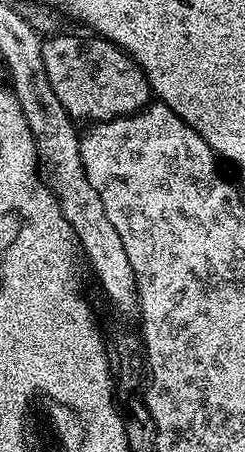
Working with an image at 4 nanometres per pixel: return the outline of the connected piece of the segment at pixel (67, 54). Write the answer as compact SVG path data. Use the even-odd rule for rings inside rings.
M50 34L42 42L43 66L47 68L47 81L51 81L51 89L55 89L55 97L67 109L74 120L89 119L88 121L104 121L118 119L121 115L133 115L150 102L151 92L145 74L137 66L136 61L121 48L110 43L108 39L88 37L80 39L77 35Z

